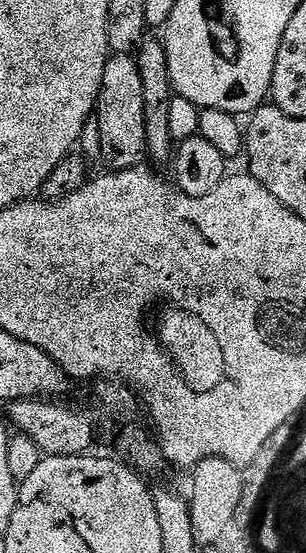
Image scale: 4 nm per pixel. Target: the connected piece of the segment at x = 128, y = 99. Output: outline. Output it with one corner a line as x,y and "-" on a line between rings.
112,53
106,63
106,71
102,71
102,87
96,100
95,117
98,119
99,134
101,135
102,147
99,160
105,161
109,170
135,169
145,160
146,141
146,118
145,100
142,99
142,82
138,71
138,63
135,56
127,53

